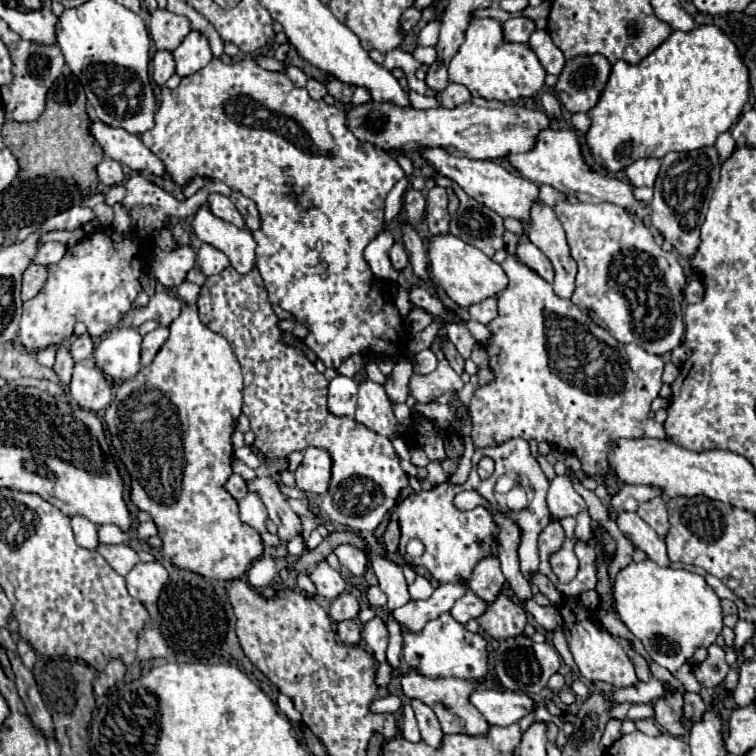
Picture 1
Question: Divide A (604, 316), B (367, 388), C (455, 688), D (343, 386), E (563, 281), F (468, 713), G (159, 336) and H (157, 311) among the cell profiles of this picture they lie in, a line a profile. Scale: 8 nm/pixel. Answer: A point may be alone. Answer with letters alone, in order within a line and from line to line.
A
B
C F
D
E
G
H

